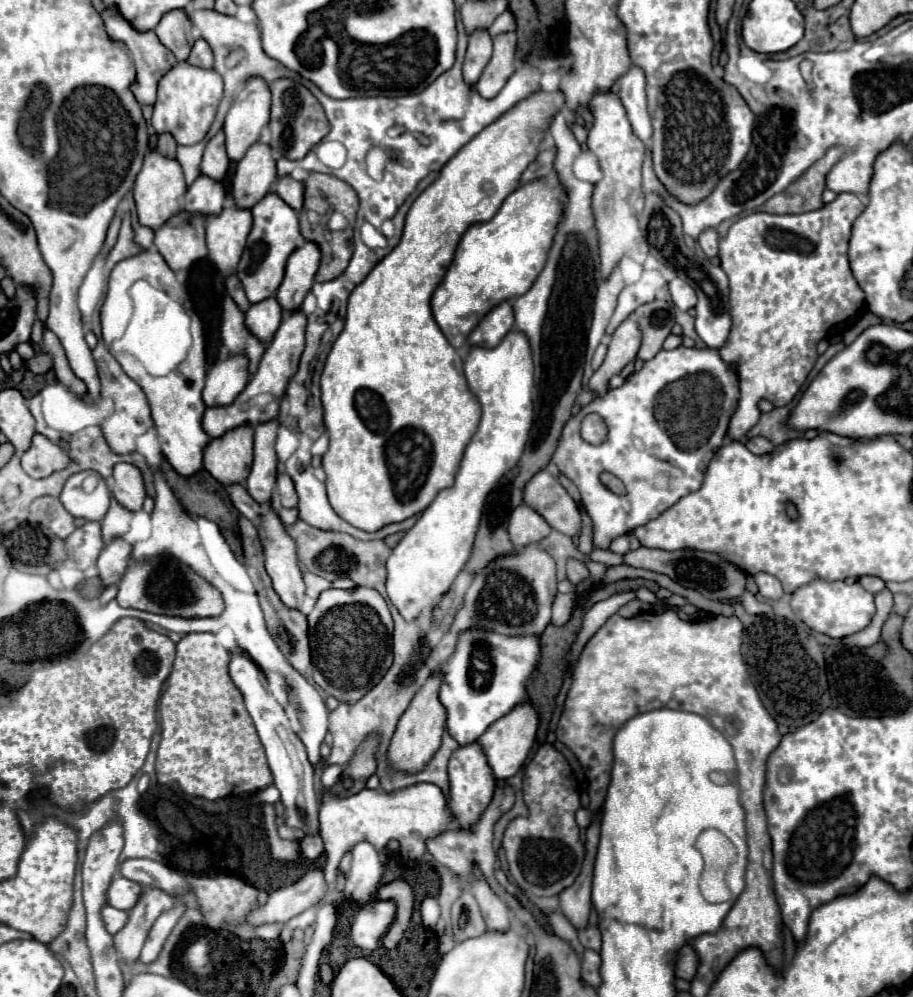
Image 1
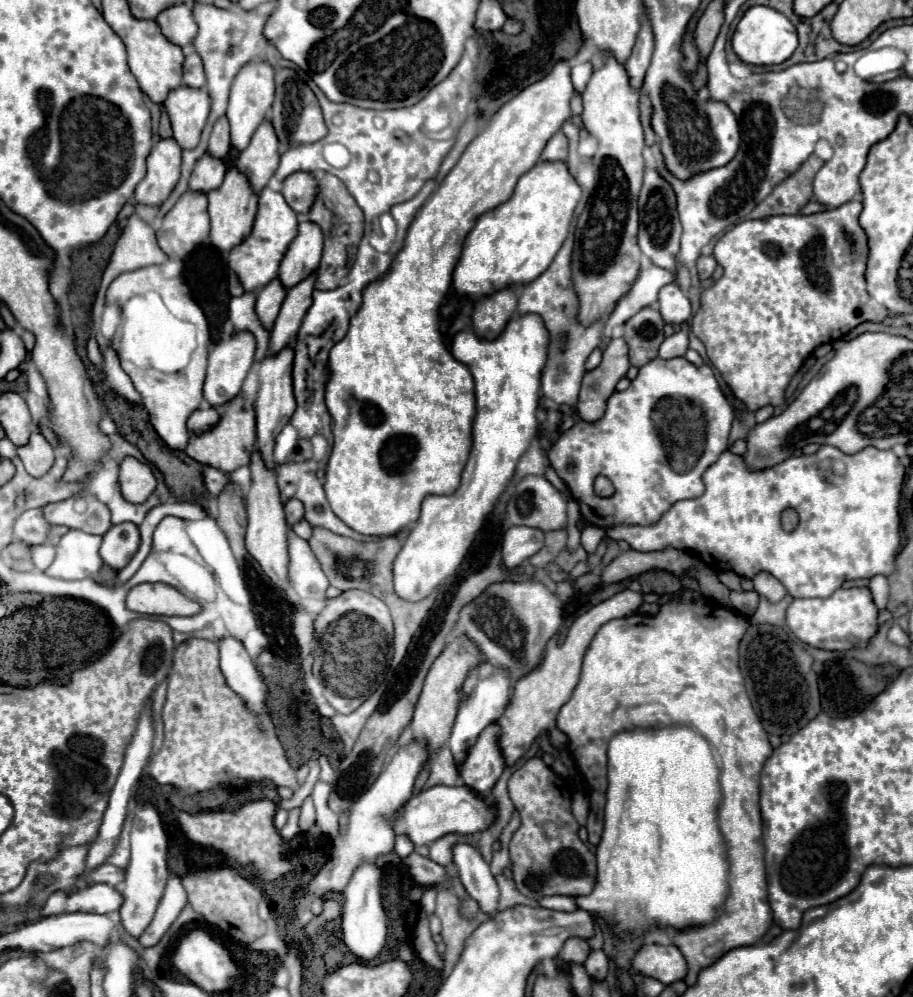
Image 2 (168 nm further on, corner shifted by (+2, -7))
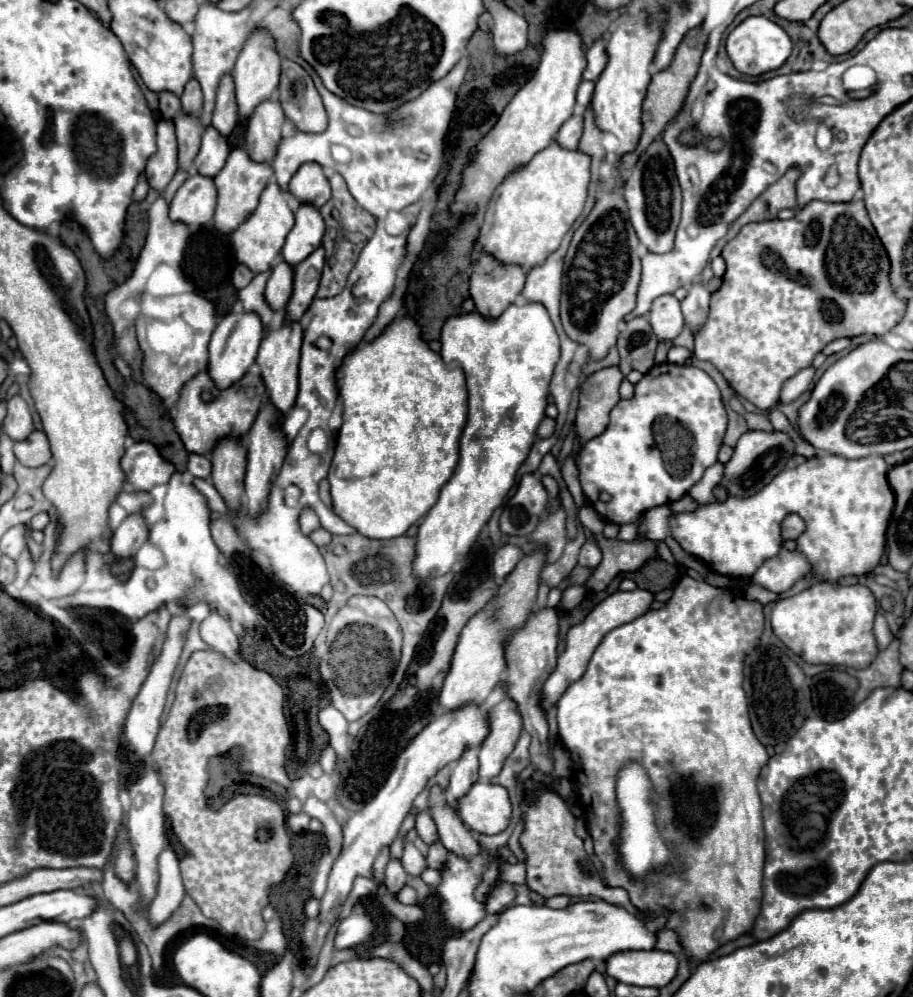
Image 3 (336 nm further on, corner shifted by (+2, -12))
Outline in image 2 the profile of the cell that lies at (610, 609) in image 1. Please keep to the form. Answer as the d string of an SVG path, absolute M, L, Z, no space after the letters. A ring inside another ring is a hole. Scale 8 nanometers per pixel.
M622 590L618 594L614 594L612 598L592 606L586 614L578 616L568 634L566 640L562 642L562 646L552 648L552 642L546 648L546 656L542 660L542 664L532 670L528 676L524 676L520 682L516 682L514 686L514 694L512 694L512 704L506 708L506 712L502 714L502 718L498 720L502 734L500 734L500 748L504 752L504 760L506 764L514 764L534 742L534 738L544 732L544 730L552 730L552 744L556 748L564 748L566 744L566 736L564 732L560 732L556 728L556 716L558 710L570 700L572 690L578 684L580 678L580 668L582 668L582 658L594 638L594 634L598 632L598 628L614 618L626 618L632 616L638 608L642 606L642 594L640 592L632 592L632 590Z

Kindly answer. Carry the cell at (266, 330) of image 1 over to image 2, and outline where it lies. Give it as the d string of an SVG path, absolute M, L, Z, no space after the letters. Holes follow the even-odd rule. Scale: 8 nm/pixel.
M274 278L272 282L268 282L256 296L256 312L260 316L260 322L264 324L264 328L272 328L280 306L286 298L286 288L282 286L282 282L278 278Z

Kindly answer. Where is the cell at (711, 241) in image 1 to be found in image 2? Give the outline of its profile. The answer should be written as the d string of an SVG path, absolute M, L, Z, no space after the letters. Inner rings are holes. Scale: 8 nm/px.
M712 256L698 258L698 276L700 276L700 280L708 280L712 276L714 268L716 268L716 260Z

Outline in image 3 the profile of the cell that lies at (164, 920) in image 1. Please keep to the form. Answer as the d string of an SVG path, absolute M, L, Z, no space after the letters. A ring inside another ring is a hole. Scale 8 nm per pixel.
M166 847L162 855L158 857L158 873L160 873L158 893L150 905L150 925L152 927L162 925L180 907L186 895L180 869L178 869L178 857L170 847Z

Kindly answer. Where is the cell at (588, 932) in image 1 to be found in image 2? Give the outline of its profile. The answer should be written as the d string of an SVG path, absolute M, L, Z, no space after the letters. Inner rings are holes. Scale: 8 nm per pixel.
M592 950L586 964L584 964L586 972L596 978L596 980L604 980L606 974L608 974L608 958L602 950Z

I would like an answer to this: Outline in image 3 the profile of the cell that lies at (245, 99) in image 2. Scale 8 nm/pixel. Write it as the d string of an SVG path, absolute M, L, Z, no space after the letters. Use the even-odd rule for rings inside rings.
M254 31L250 35L248 43L244 45L242 53L236 59L232 77L234 77L234 85L236 85L238 119L248 121L248 117L252 115L252 109L256 109L256 105L260 105L260 101L272 99L272 95L274 95L276 87L278 87L278 79L280 79L280 57L274 51L274 45L266 37L264 31Z

